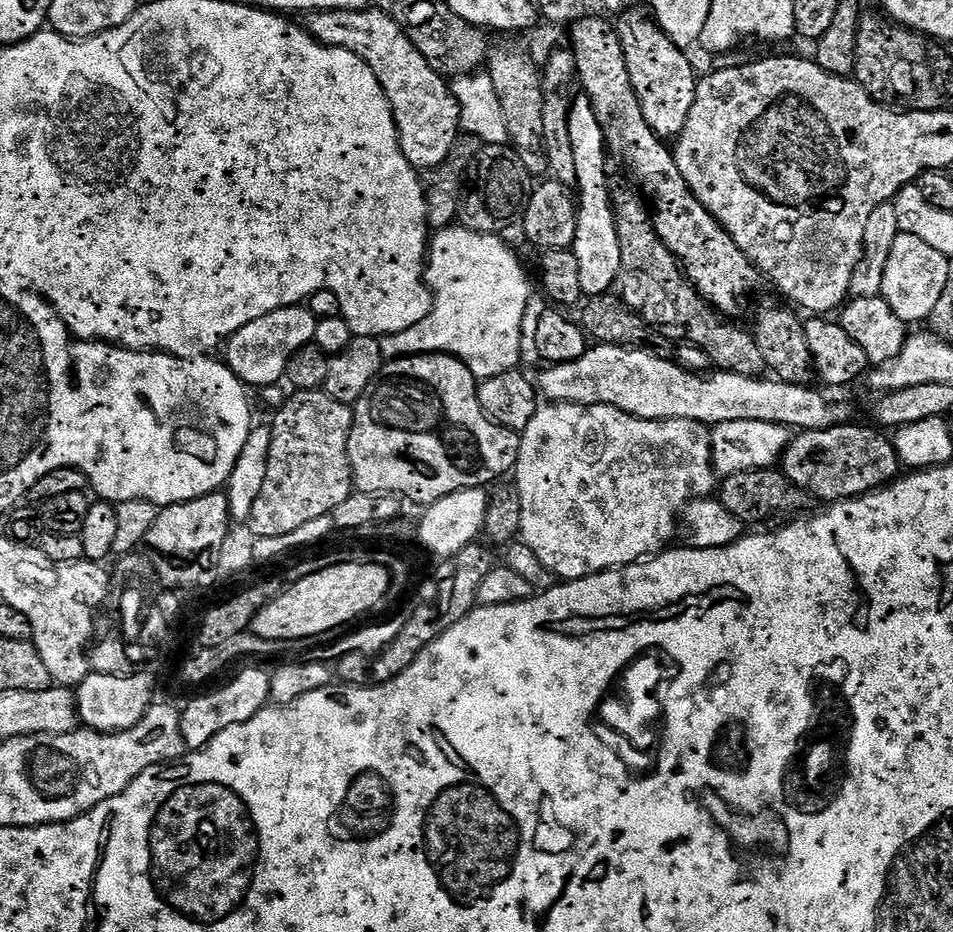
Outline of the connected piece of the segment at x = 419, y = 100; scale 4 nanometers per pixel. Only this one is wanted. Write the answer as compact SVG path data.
M376 6L369 7L368 56L363 59L375 71L388 103L392 105L397 131L414 128L431 141L422 145L424 154L448 155L461 132L461 106L449 81L436 71L415 46L409 33Z

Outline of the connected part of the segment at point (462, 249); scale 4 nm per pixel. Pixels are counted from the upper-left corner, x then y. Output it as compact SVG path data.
M449 226L439 229L431 237L430 251L426 256L426 283L431 288L434 297L432 309L426 318L422 318L422 322L418 322L414 326L410 326L393 336L383 337L382 343L384 345L385 357L399 358L401 356L420 356L424 353L448 353L464 361L468 365L469 370L473 372L477 381L494 378L503 372L511 372L519 365L516 363L520 360L520 327L524 324L524 311L528 308L528 276L524 273L524 268L520 265L519 258L500 239L499 235L475 232L463 226Z

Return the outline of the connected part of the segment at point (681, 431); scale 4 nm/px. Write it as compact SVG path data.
M544 402L537 407L534 418L520 435L520 448L514 467L514 485L520 499L521 526L519 539L536 555L536 560L548 572L560 576L561 581L577 580L583 576L593 576L611 568L625 568L638 560L665 551L678 536L678 517L682 512L682 502L689 499L690 493L684 484L680 484L680 443L688 436L689 421L686 420L643 420L626 414L609 404L558 404Z

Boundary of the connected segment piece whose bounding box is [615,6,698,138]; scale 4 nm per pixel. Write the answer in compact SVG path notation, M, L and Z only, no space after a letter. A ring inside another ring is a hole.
M633 6L619 13L615 26L618 30L618 38L622 42L624 53L626 54L626 70L630 74L630 82L636 92L638 102L642 106L642 114L646 118L646 122L654 129L657 136L675 138L684 129L684 123L690 114L690 106L696 97L698 75L696 76L695 70L692 69L691 62L684 57L687 56L685 49L677 46L660 29L660 25L656 23L655 19L647 11L645 12L639 6Z

